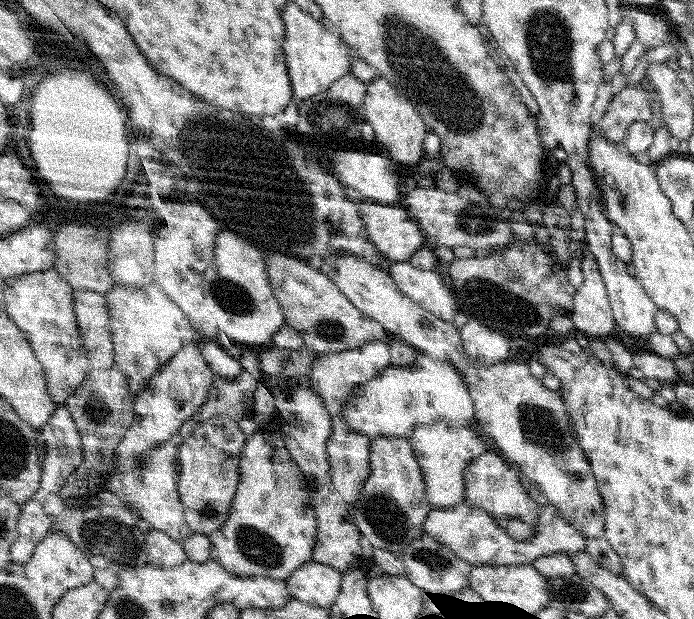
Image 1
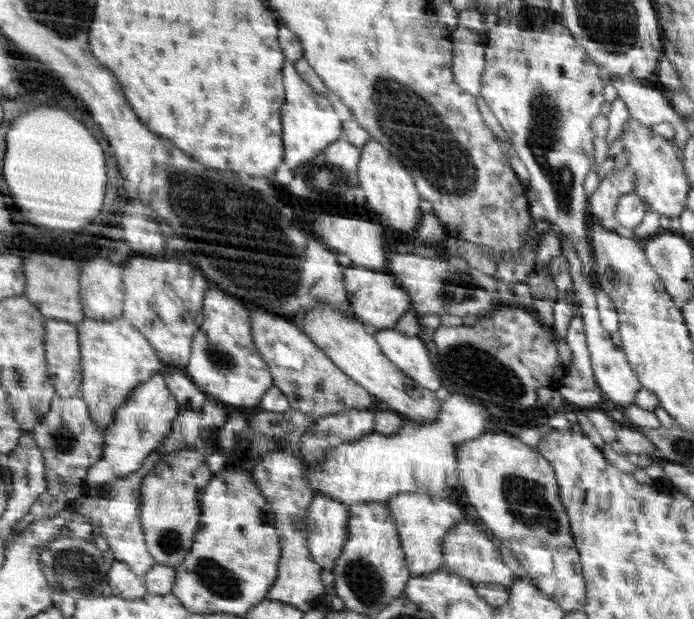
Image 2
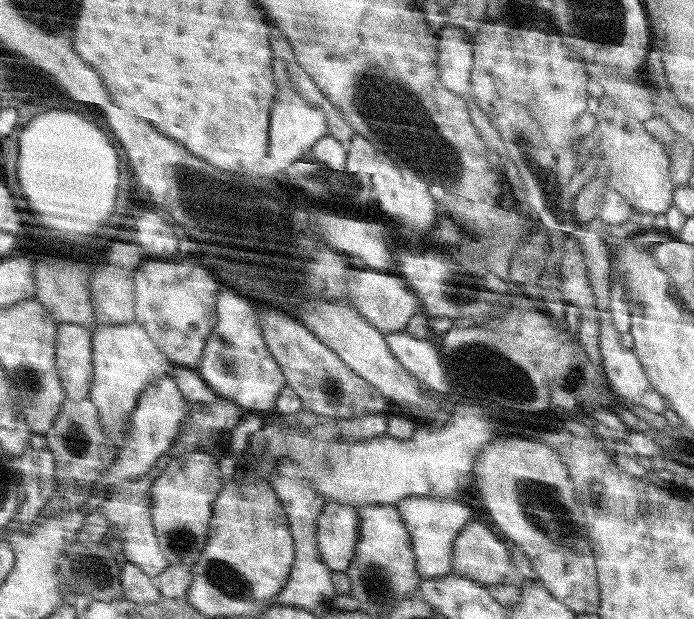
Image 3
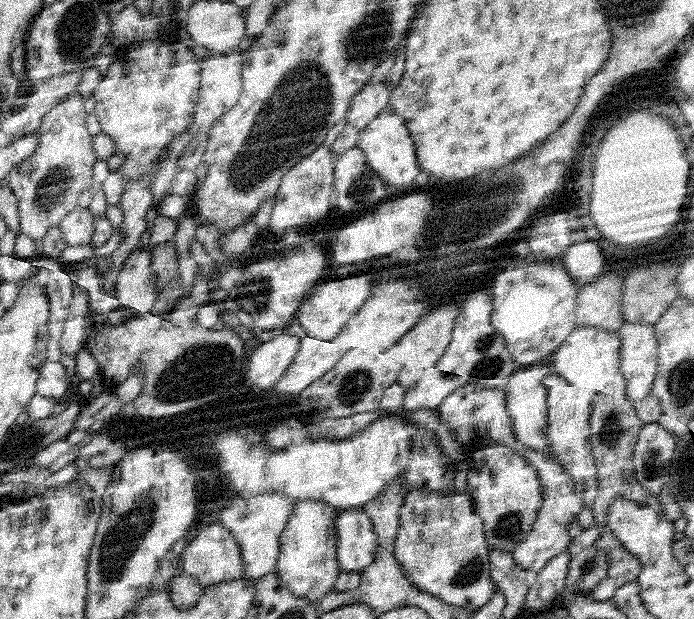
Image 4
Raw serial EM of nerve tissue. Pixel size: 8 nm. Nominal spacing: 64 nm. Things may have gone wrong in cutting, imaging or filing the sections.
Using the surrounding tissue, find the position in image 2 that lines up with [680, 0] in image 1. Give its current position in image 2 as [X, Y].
[677, 76]

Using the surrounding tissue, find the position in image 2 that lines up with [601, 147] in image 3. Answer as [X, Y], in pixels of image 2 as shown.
[614, 150]

